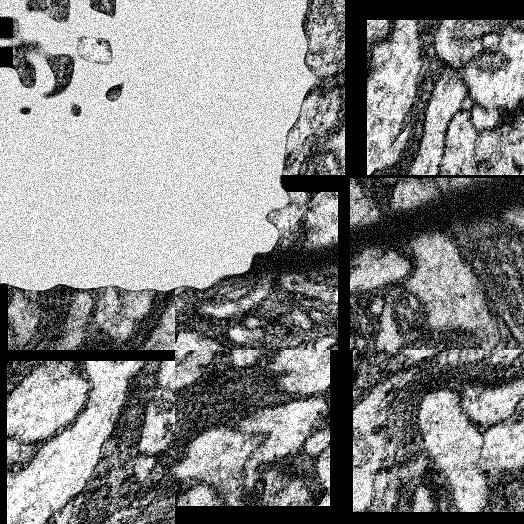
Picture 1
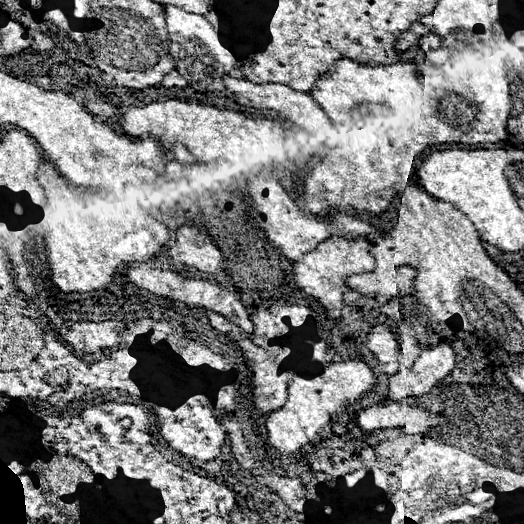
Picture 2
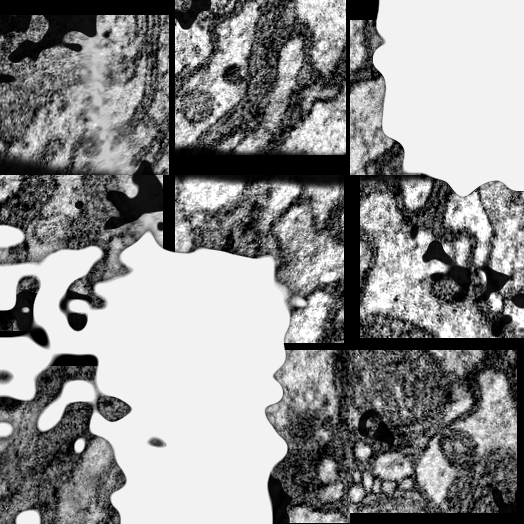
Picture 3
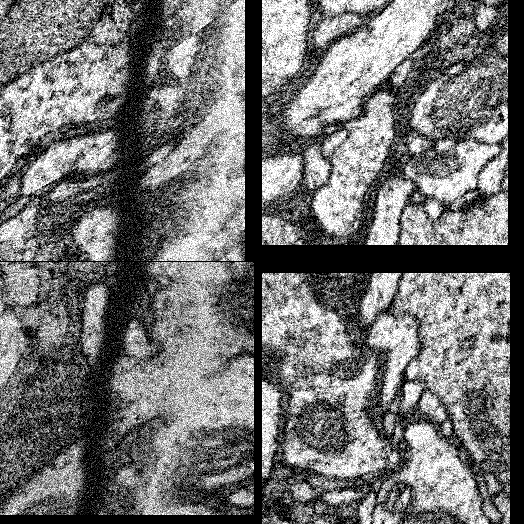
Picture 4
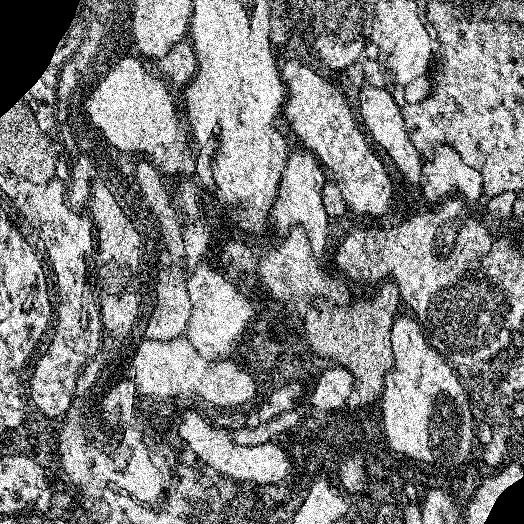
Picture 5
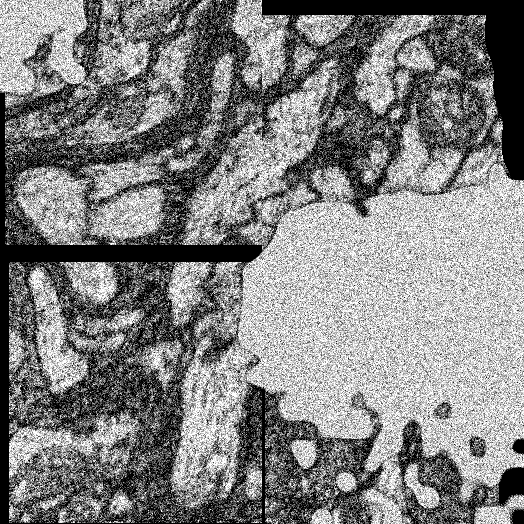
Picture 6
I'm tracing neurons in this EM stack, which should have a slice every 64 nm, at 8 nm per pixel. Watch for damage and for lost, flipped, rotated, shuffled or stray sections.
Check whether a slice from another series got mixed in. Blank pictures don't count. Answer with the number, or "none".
none

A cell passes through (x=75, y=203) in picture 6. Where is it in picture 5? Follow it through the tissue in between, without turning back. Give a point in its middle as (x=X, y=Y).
(x=166, y=371)

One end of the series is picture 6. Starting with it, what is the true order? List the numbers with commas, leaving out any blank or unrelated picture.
6, 3, 5, 1, 4, 2

